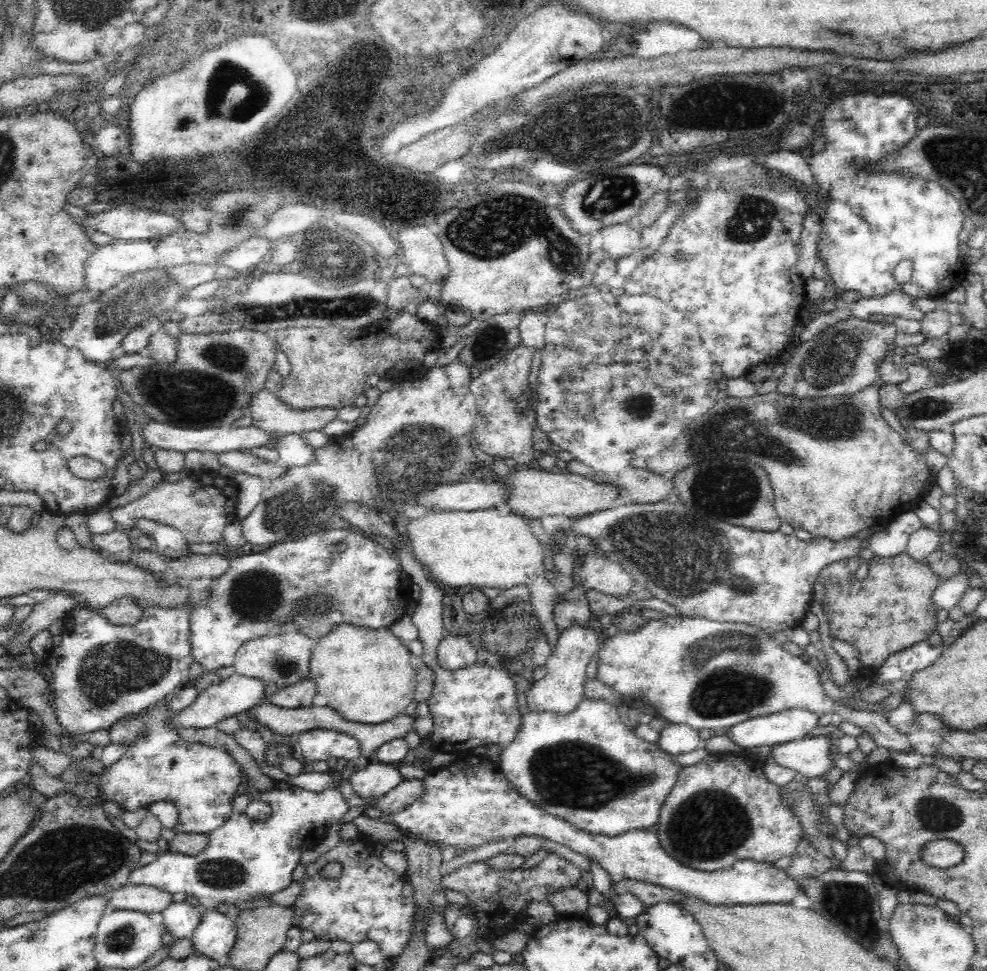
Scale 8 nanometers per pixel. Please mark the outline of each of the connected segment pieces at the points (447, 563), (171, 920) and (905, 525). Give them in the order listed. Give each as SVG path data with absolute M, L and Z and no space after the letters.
M496 507L475 511L428 511L423 517L412 519L407 524L407 537L415 559L422 566L430 569L430 577L440 585L493 588L497 593L524 584L530 591L529 603L539 619L539 626L545 631L548 645L551 649L556 647L559 633L553 620L553 609L560 596L554 590L554 584L544 576L546 569L544 569L543 560L547 548L540 544L540 541L534 536L529 524L524 521L524 517L514 513L502 516Z
M172 901L160 913L161 924L172 933L172 938L191 938L204 910L202 905L194 906L186 901Z
M909 510L888 522L883 531L868 537L865 544L875 556L893 557L906 552L909 534L922 526L919 516L913 510Z

